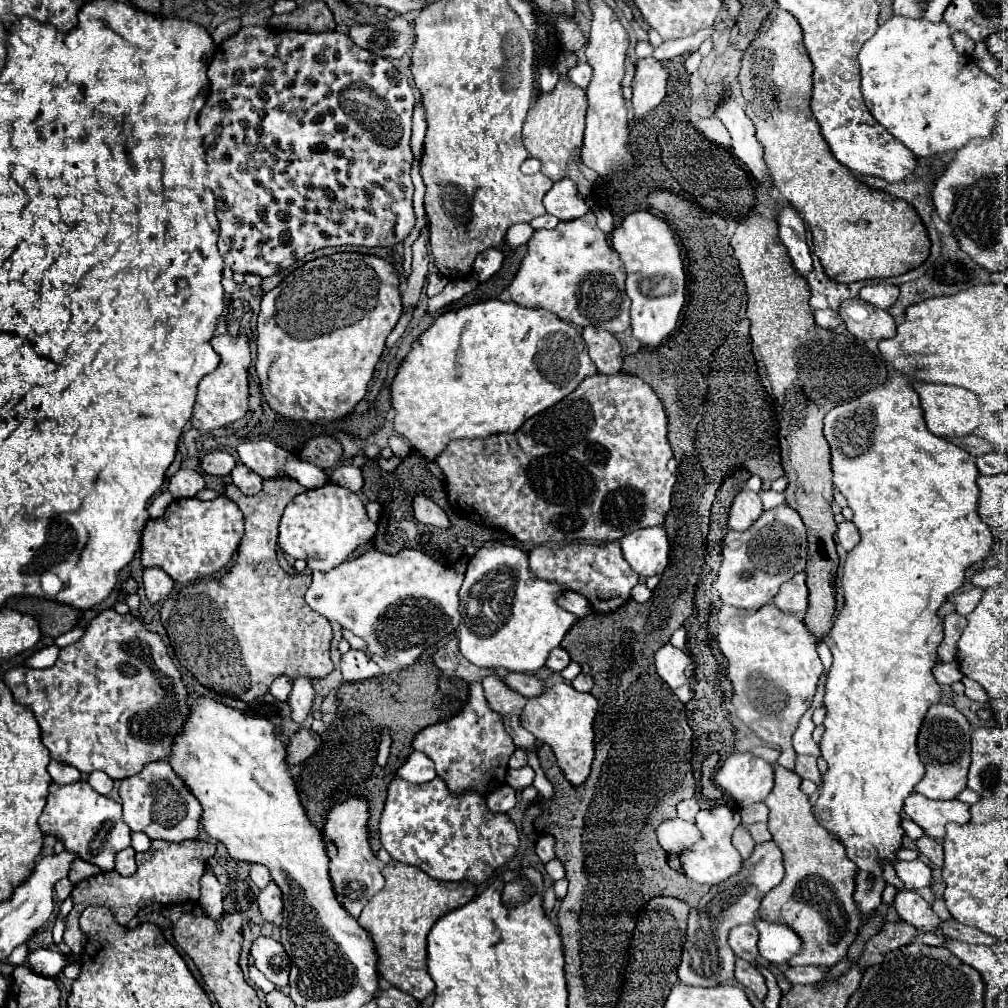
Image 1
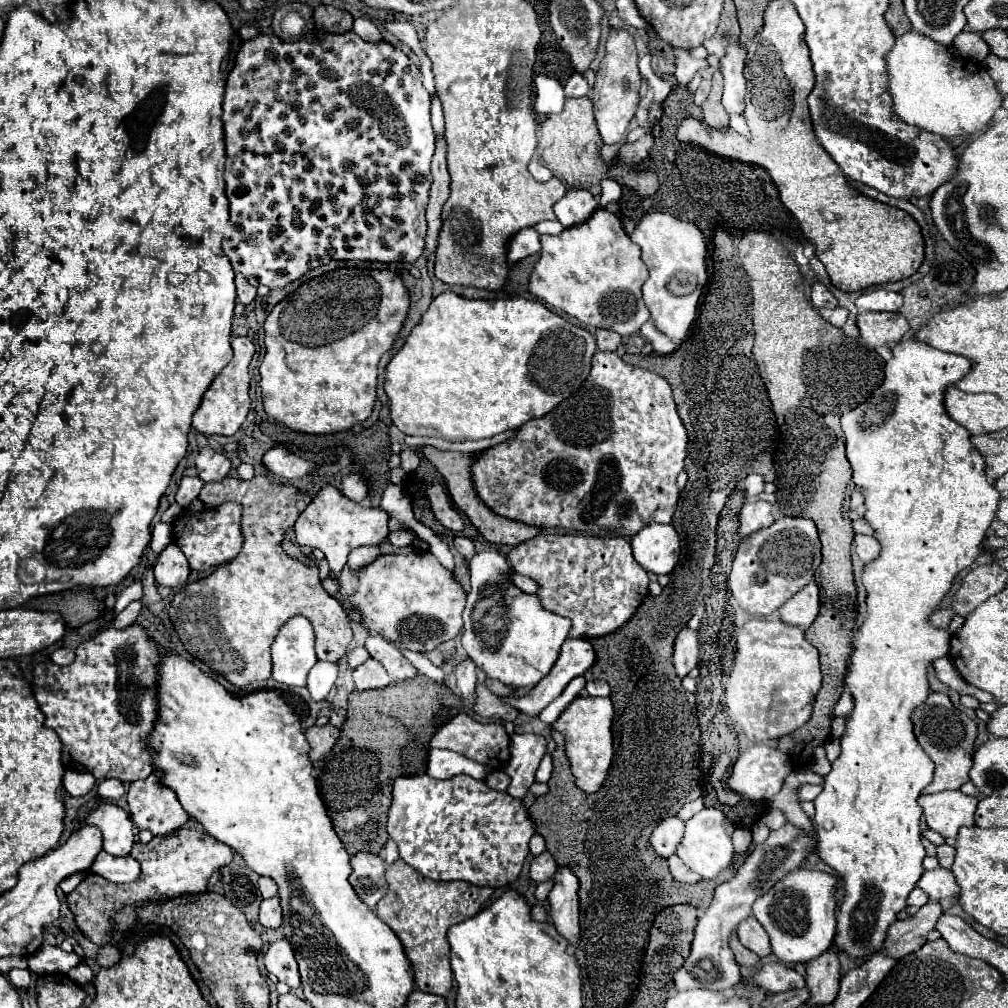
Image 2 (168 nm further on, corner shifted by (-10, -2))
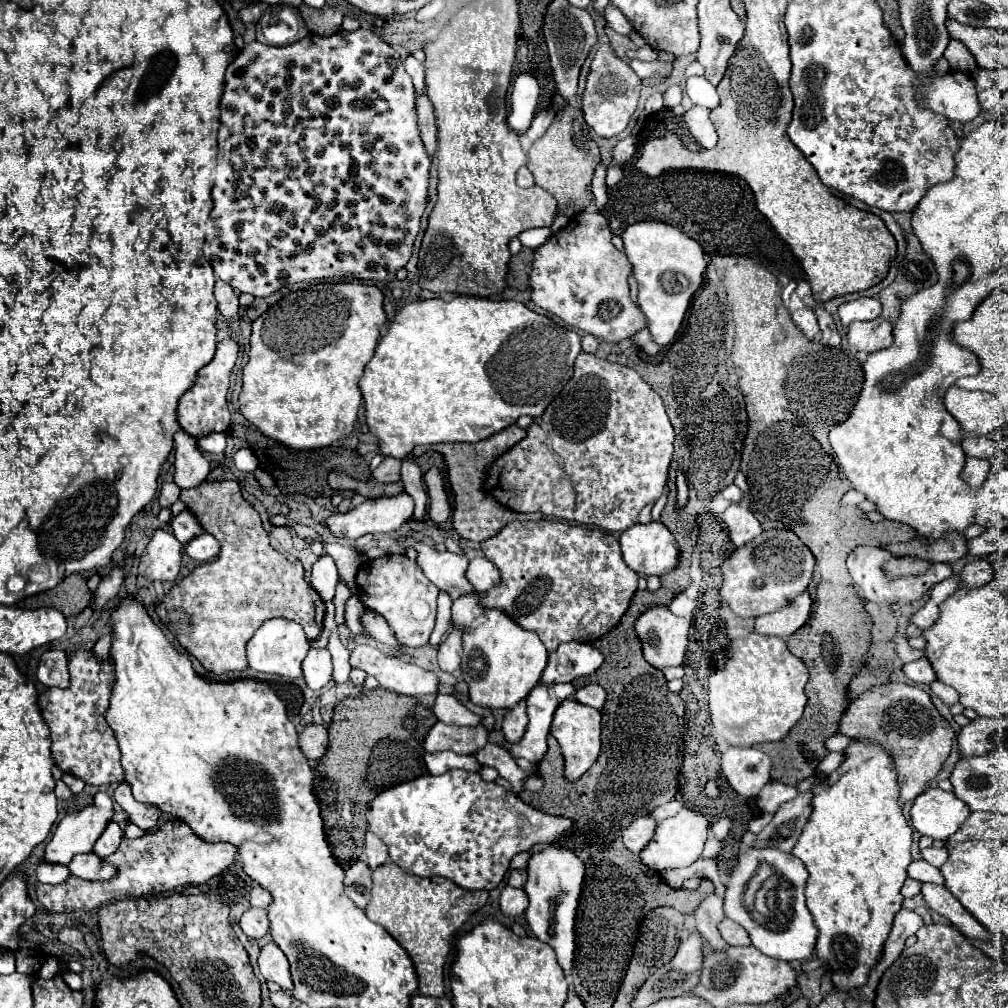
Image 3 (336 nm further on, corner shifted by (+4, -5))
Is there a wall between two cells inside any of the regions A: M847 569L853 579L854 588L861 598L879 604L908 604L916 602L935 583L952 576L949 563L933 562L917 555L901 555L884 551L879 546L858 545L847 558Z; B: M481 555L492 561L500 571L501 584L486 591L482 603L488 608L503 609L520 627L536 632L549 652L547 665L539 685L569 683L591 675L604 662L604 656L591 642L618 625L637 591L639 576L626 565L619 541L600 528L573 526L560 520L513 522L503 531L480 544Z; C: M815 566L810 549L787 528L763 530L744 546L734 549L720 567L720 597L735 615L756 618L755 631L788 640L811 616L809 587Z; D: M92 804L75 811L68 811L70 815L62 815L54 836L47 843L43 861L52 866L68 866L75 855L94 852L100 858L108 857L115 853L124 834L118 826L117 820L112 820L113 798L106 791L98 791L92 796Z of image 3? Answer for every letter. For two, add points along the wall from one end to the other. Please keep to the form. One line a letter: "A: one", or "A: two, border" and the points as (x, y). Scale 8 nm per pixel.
A: two, border (895, 557), (891, 557), (881, 567), (882, 572), (890, 580), (921, 575), (933, 562)
B: two, border (590, 643), (576, 640), (564, 641), (549, 652)
C: two, border (806, 590), (798, 594), (787, 604), (772, 612), (760, 614), (756, 618)
D: two, border (111, 820), (105, 825), (95, 840), (92, 848), (93, 851)

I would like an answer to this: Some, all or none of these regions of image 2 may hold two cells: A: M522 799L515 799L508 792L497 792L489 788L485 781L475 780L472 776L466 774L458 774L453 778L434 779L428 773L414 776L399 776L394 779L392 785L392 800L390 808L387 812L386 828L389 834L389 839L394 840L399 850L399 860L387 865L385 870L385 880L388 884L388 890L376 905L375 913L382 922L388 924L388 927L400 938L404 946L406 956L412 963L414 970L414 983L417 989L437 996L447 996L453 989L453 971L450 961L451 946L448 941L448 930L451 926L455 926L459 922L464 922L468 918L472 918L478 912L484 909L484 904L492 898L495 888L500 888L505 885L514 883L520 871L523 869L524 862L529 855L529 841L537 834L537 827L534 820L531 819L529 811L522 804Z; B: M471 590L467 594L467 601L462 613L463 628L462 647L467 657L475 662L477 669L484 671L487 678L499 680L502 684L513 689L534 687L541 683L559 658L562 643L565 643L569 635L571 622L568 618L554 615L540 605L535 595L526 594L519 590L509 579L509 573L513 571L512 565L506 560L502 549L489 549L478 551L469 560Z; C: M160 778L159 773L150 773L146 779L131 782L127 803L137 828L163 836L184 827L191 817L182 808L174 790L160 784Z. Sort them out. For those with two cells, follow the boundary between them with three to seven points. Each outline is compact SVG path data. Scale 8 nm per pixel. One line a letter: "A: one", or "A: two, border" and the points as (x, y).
A: two, border (399, 859), (431, 879), (462, 879), (493, 889)
B: one
C: one

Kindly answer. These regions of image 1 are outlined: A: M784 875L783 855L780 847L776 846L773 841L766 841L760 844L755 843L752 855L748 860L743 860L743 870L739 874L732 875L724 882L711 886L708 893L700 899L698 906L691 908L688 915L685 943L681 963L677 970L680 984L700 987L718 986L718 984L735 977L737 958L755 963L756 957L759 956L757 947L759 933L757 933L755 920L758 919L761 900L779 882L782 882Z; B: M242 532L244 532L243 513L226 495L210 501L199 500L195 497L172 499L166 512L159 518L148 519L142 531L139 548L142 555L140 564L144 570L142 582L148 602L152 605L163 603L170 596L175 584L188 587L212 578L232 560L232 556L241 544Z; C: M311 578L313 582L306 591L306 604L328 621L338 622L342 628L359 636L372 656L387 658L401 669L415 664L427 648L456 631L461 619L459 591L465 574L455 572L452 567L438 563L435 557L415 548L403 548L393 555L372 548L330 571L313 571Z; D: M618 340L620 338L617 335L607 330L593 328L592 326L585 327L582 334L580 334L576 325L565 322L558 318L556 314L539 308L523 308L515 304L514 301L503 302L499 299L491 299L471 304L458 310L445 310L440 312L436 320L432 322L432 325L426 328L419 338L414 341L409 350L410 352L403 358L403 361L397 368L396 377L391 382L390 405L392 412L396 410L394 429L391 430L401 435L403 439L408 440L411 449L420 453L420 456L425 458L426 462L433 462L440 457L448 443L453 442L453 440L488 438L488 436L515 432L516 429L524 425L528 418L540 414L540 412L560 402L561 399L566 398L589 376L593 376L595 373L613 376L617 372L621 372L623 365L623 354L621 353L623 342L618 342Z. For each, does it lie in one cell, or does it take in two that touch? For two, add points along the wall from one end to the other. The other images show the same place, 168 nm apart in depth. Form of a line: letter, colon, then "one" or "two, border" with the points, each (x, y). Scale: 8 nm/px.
A: two, border (754, 923), (740, 923), (728, 933), (727, 944), (737, 957)
B: two, border (144, 570), (147, 567), (159, 567), (175, 583)
C: one
D: two, border (582, 334), (589, 358), (597, 372)

